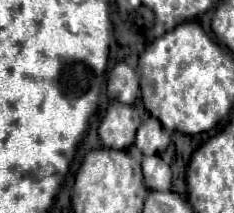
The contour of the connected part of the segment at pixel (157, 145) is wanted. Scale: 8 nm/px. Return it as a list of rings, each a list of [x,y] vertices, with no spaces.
[[[149,118],[149,120],[145,120],[141,126],[139,126],[139,130],[136,132],[135,140],[133,145],[137,146],[142,154],[142,160],[145,156],[152,156],[155,154],[161,154],[163,150],[166,150],[171,140],[171,134],[166,131],[166,129],[162,126],[161,122],[157,120],[157,118]]]

